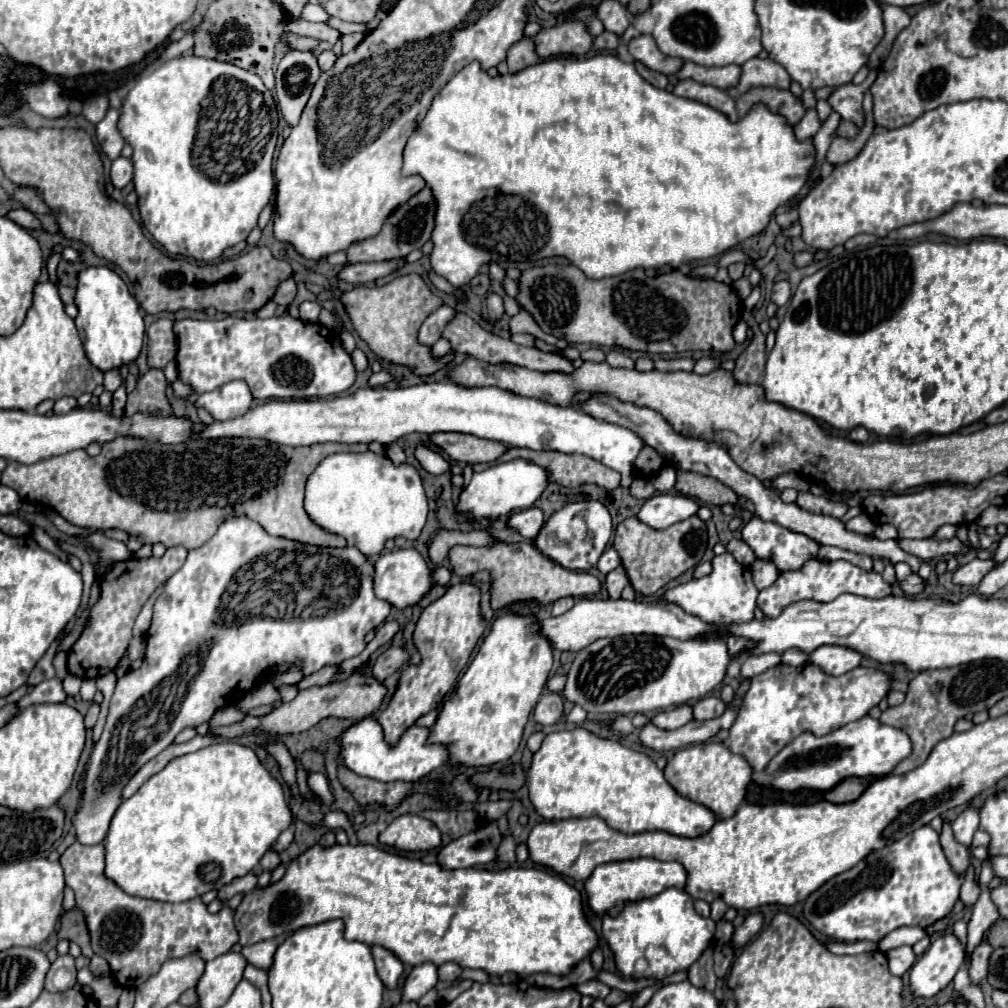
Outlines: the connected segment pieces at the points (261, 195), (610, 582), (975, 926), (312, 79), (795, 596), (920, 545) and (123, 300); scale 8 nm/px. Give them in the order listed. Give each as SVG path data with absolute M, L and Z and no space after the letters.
M182 55L176 59L170 59L162 63L158 69L154 69L150 75L144 75L136 81L136 85L126 95L120 119L118 119L118 131L122 139L134 149L132 163L134 163L134 189L138 193L138 209L140 219L144 227L150 231L154 241L158 241L170 255L182 255L192 257L198 261L214 261L218 259L224 249L234 247L236 243L244 241L248 233L256 227L260 211L270 203L274 195L274 173L272 173L272 159L276 151L276 139L278 139L278 113L276 103L272 99L272 93L264 87L262 79L250 71L244 71L232 63L222 63L214 59L204 59L196 55Z
M616 567L614 571L610 571L606 575L606 589L608 589L612 599L618 599L626 585L628 585L628 575L626 575L624 567Z
M982 863L982 873L978 877L978 887L980 887L980 897L976 901L976 905L972 907L972 919L968 923L968 951L972 953L972 949L982 941L984 933L988 931L988 927L1000 917L996 905L990 899L990 881L992 881L994 873L990 863Z
M292 51L276 67L276 101L290 127L294 127L306 107L310 91L320 77L314 53Z
M810 559L800 567L800 571L784 571L772 583L770 587L762 589L758 595L758 607L764 611L768 617L778 617L780 611L802 599L814 599L814 601L832 601L842 593L854 593L862 597L888 597L892 593L892 587L882 579L880 573L874 571L864 571L850 561L820 561L820 559Z
M956 537L950 541L932 541L932 539L898 539L898 545L902 551L906 551L908 555L916 555L922 561L928 561L932 557L940 557L940 555L948 555L948 553L966 553L968 547L962 545Z
M86 267L76 275L76 279L78 285L74 303L78 307L78 315L74 323L90 363L100 371L110 371L114 367L132 363L142 349L144 319L138 311L138 303L128 291L128 285L116 271L108 267Z

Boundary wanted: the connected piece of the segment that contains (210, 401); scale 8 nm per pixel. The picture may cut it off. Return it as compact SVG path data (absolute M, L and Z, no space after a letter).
M238 379L238 381L230 381L224 383L222 387L210 391L210 393L202 393L196 399L196 405L206 409L214 419L234 419L238 415L244 415L250 407L252 407L252 393L248 389L248 385Z

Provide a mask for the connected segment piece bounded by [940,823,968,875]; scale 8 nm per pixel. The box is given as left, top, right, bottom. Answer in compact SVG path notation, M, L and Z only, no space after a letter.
M944 823L944 829L942 829L942 835L940 835L940 845L946 853L946 859L948 863L952 865L952 869L958 873L958 875L964 875L966 867L968 867L968 851L962 843L958 843L952 835L952 829L950 829L950 823Z

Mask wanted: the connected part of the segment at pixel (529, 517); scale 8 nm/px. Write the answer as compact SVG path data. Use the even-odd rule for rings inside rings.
M530 507L526 511L518 511L518 513L508 515L506 525L512 531L520 533L524 539L534 539L538 535L538 531L542 529L542 525L544 525L544 515L538 507Z

